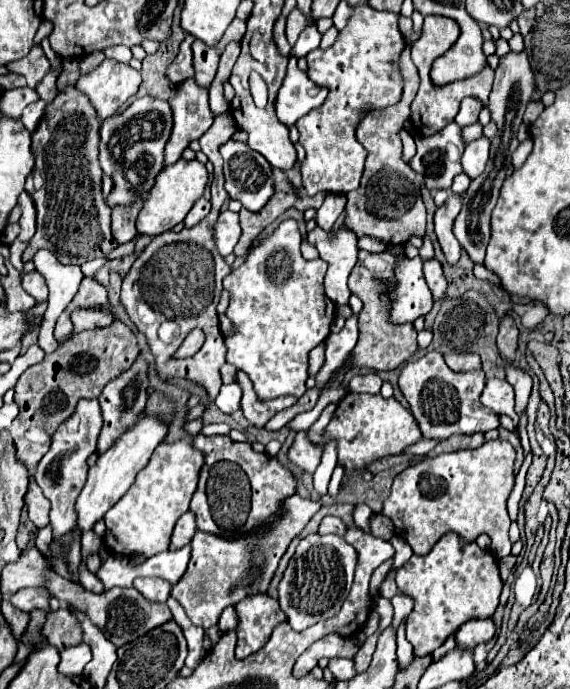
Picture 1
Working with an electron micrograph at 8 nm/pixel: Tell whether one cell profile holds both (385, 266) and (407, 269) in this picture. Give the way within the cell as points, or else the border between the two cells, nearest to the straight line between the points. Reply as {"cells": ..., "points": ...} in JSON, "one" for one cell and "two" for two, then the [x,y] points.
{"cells":"two","points":[[401,257],[400,262],[398,262],[395,267],[395,290],[393,291],[391,321],[395,322],[396,324],[413,322]]}

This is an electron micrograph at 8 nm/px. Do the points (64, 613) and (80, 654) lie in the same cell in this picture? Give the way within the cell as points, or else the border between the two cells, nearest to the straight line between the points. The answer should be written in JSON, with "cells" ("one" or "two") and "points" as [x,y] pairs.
{"cells":"two","points":[[60,652],[64,651],[65,649],[68,649],[69,647],[84,644]]}

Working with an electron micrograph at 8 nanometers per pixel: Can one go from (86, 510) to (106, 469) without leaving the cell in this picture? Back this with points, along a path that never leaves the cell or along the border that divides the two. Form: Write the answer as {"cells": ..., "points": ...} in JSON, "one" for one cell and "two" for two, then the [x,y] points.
{"cells":"one","points":[[101,489]]}

